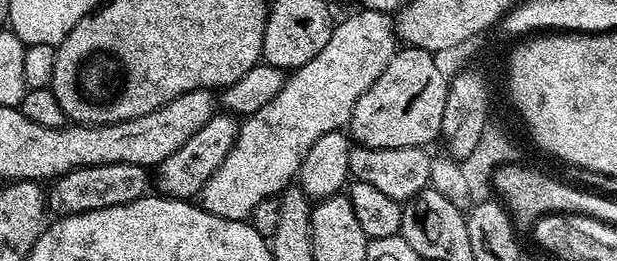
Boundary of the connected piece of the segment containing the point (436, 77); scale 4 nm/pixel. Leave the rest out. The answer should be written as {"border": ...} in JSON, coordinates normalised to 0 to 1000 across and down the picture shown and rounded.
{"border":[[[669,184],[647,188],[635,215],[635,230],[609,291],[603,337],[583,368],[577,414],[567,448],[564,513],[582,559],[596,567],[661,567],[663,559],[695,563],[702,529],[708,533],[716,510],[720,460],[720,383],[723,379],[724,287],[716,287],[710,238],[695,192],[674,192]]]}

